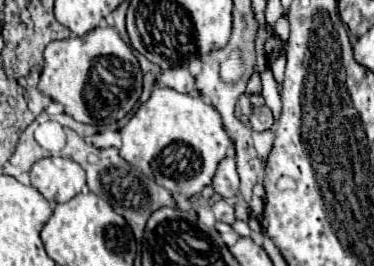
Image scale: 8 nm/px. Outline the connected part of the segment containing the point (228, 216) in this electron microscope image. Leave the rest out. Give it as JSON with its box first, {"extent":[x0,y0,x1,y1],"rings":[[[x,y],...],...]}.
{"extent":[211,199,235,225],"rings":[[[217,199],[217,201],[213,203],[211,211],[213,211],[215,219],[233,225],[233,221],[235,221],[235,213],[233,213],[233,205],[231,205],[229,201],[225,201],[225,199]]]}

